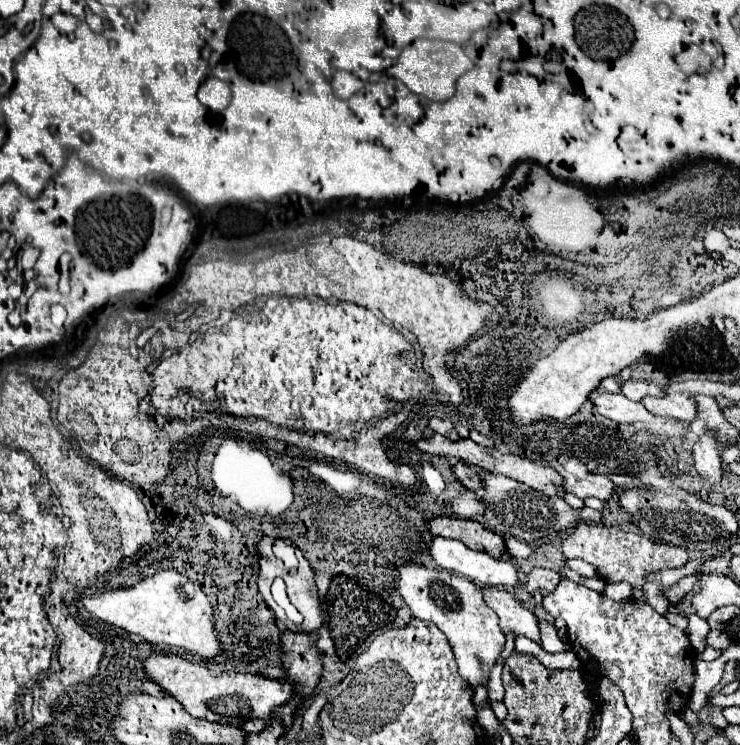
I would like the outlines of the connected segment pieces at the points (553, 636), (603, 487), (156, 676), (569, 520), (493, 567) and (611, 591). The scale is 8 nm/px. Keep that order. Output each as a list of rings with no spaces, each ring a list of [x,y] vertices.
[[[539,620],[539,628],[541,628],[541,646],[543,646],[543,650],[547,650],[547,652],[567,652],[567,650],[573,650],[567,642],[563,642],[557,636],[555,626]]]
[[[549,464],[549,466],[553,466],[563,476],[565,492],[571,492],[571,494],[575,494],[579,498],[595,496],[595,498],[601,498],[601,500],[609,500],[619,490],[619,486],[613,484],[607,476],[587,474],[585,478],[577,478],[577,476],[567,474],[561,464]]]
[[[151,654],[143,666],[147,674],[167,694],[177,698],[191,716],[207,718],[211,722],[227,722],[233,726],[243,726],[243,722],[247,722],[247,716],[271,718],[275,708],[287,704],[295,694],[295,686],[289,680],[273,680],[261,674],[233,672],[233,670],[215,672],[207,666],[183,660],[181,656]]]
[[[479,474],[479,476],[483,480],[481,502],[485,504],[485,526],[495,534],[501,534],[505,538],[525,540],[525,542],[537,542],[545,536],[563,532],[581,520],[579,510],[571,508],[559,496],[545,496],[501,474]]]
[[[435,536],[431,542],[431,556],[441,568],[465,576],[479,586],[519,586],[519,574],[513,562],[493,560],[489,554],[475,552],[459,540]]]
[[[605,582],[603,594],[609,596],[611,600],[625,600],[625,598],[633,596],[633,586],[629,586],[625,582],[615,582],[615,584],[607,584]]]

